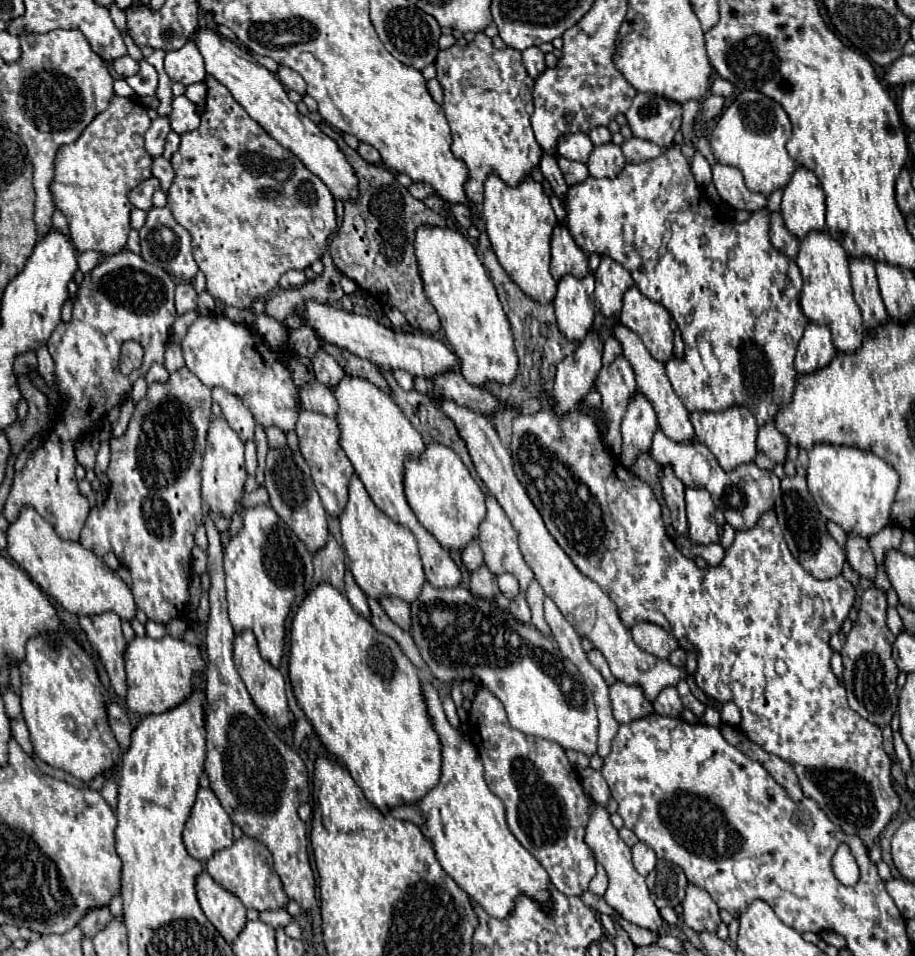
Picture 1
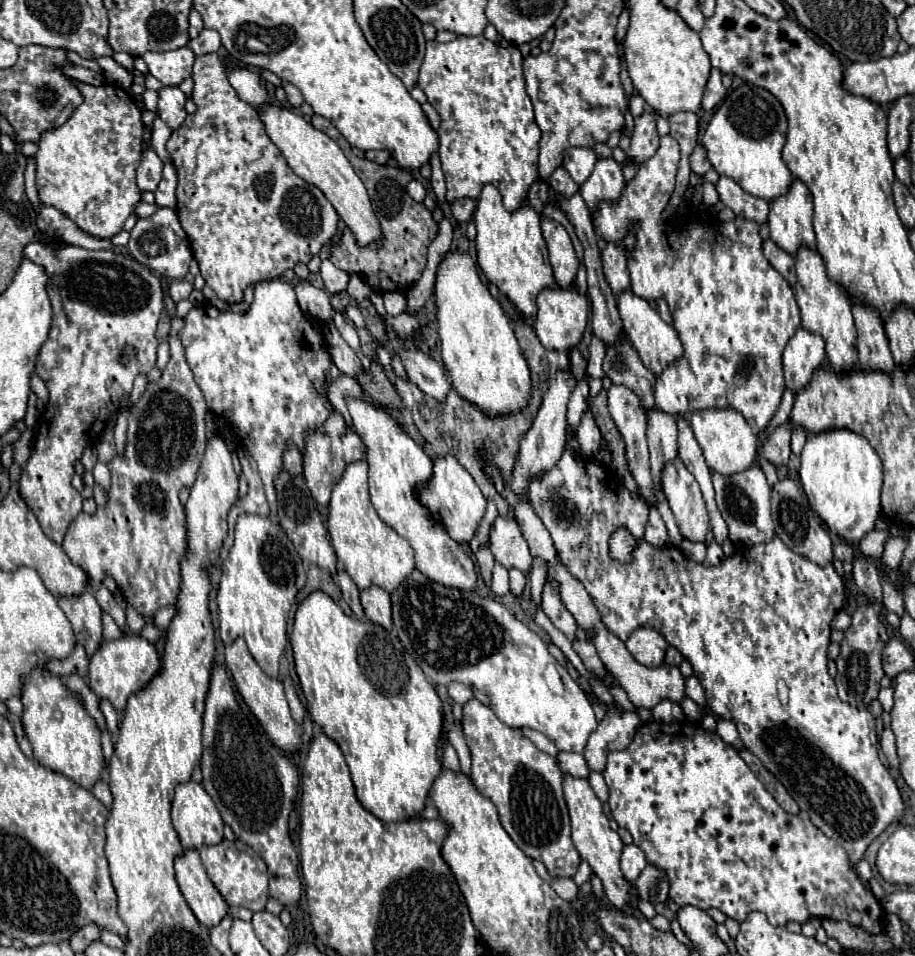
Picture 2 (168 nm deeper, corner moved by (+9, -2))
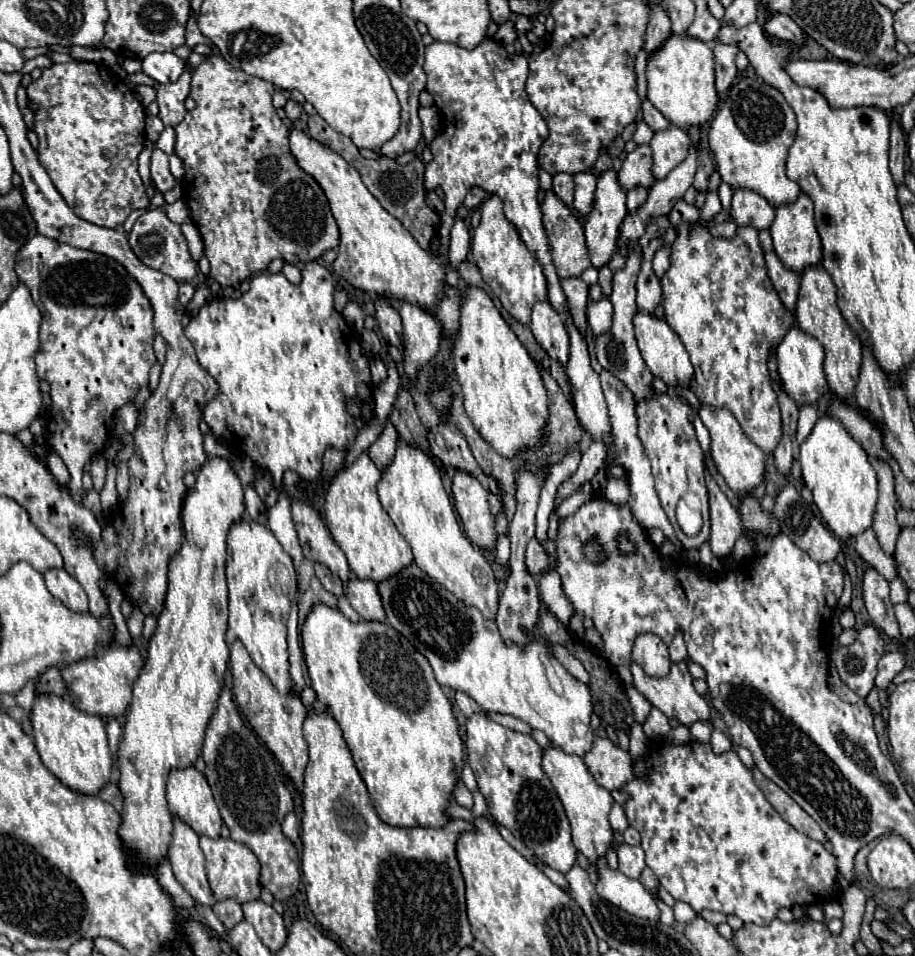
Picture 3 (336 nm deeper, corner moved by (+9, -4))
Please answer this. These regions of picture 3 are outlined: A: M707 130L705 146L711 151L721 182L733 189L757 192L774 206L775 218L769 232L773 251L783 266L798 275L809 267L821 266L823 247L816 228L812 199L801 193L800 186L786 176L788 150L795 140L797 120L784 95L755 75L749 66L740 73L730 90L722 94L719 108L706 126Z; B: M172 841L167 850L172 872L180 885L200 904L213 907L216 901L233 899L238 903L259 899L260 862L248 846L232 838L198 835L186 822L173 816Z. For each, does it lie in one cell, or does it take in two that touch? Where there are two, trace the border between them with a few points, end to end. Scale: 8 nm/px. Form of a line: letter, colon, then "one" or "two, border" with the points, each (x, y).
A: two, border (800, 192), (793, 202), (785, 202), (774, 208)
B: two, border (199, 835), (198, 845), (204, 856), (204, 871), (211, 894), (216, 900)

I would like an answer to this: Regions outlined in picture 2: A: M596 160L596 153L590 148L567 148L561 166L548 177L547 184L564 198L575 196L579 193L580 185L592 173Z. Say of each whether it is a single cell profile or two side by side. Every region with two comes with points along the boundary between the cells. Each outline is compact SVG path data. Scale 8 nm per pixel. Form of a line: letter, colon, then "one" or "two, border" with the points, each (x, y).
A: two, border (561, 166), (569, 175), (579, 185)

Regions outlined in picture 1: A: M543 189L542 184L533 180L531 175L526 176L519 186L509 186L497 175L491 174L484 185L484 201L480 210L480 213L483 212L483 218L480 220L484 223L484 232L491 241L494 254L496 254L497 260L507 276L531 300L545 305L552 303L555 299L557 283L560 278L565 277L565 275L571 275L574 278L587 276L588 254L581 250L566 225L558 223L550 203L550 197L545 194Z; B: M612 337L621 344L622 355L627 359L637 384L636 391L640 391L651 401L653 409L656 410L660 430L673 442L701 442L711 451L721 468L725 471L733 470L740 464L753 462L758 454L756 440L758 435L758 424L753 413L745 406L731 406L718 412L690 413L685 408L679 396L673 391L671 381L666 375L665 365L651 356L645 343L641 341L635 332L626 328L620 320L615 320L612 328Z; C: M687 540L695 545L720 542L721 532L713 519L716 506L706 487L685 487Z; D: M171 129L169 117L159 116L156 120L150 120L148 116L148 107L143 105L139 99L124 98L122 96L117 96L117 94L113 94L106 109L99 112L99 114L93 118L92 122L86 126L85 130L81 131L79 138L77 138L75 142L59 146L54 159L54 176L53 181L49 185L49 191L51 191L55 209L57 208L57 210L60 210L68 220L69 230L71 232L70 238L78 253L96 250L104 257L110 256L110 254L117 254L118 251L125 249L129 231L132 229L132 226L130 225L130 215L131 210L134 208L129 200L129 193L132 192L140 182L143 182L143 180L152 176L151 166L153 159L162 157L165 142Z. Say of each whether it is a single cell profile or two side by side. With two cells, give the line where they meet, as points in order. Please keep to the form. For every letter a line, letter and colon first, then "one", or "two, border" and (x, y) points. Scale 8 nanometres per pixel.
A: two, border (557, 222), (552, 227), (549, 241), (551, 257), (549, 271), (557, 281)
B: two, border (690, 413), (689, 420), (696, 440)
C: one
D: two, border (152, 120), (143, 134), (144, 149), (152, 159)

